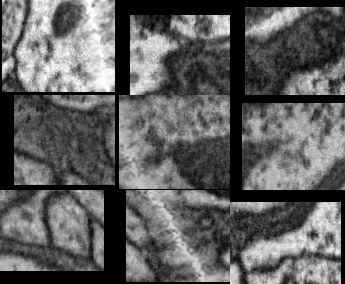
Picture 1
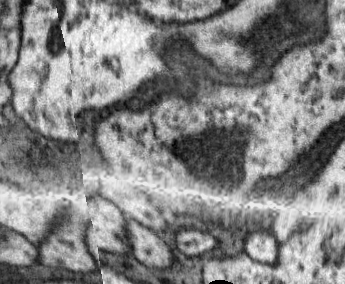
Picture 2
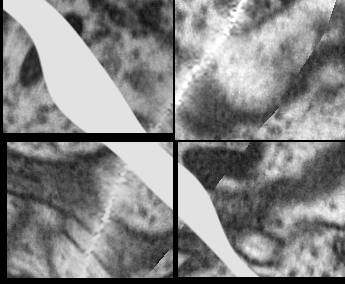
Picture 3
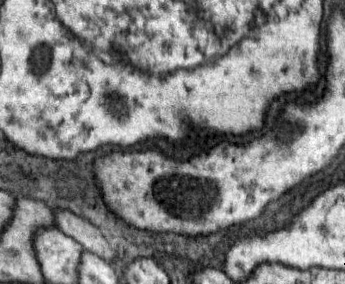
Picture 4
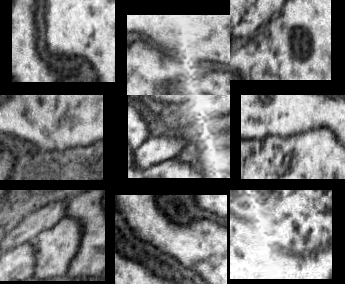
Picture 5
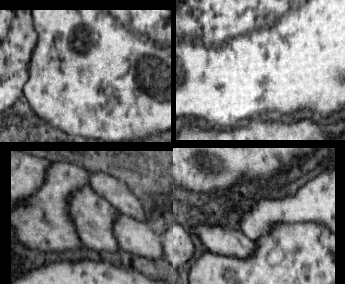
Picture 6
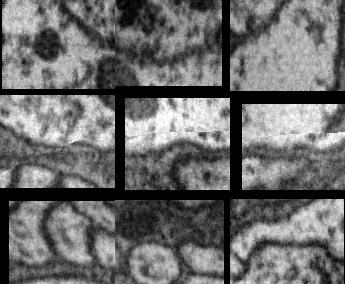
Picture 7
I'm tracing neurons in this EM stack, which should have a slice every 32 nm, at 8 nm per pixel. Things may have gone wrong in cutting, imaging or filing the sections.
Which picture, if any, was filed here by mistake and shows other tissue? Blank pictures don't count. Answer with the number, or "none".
none

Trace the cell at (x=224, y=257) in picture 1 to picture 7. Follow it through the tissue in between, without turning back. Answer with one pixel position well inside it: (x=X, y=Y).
(x=207, y=260)

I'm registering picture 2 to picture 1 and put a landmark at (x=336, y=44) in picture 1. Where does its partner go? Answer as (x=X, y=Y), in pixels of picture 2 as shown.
(x=313, y=17)

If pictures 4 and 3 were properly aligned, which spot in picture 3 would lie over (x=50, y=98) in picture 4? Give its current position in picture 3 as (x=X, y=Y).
(x=37, y=111)

